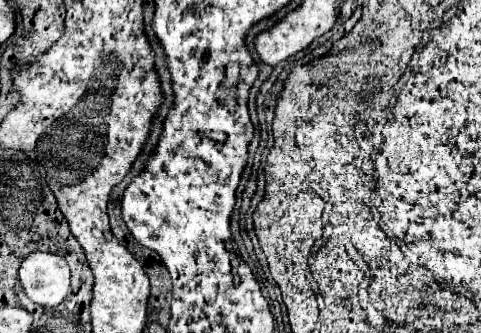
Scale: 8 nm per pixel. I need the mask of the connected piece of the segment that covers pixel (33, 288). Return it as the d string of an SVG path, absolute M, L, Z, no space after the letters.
M31 252L21 262L19 282L31 302L55 308L69 292L69 266L53 252Z

